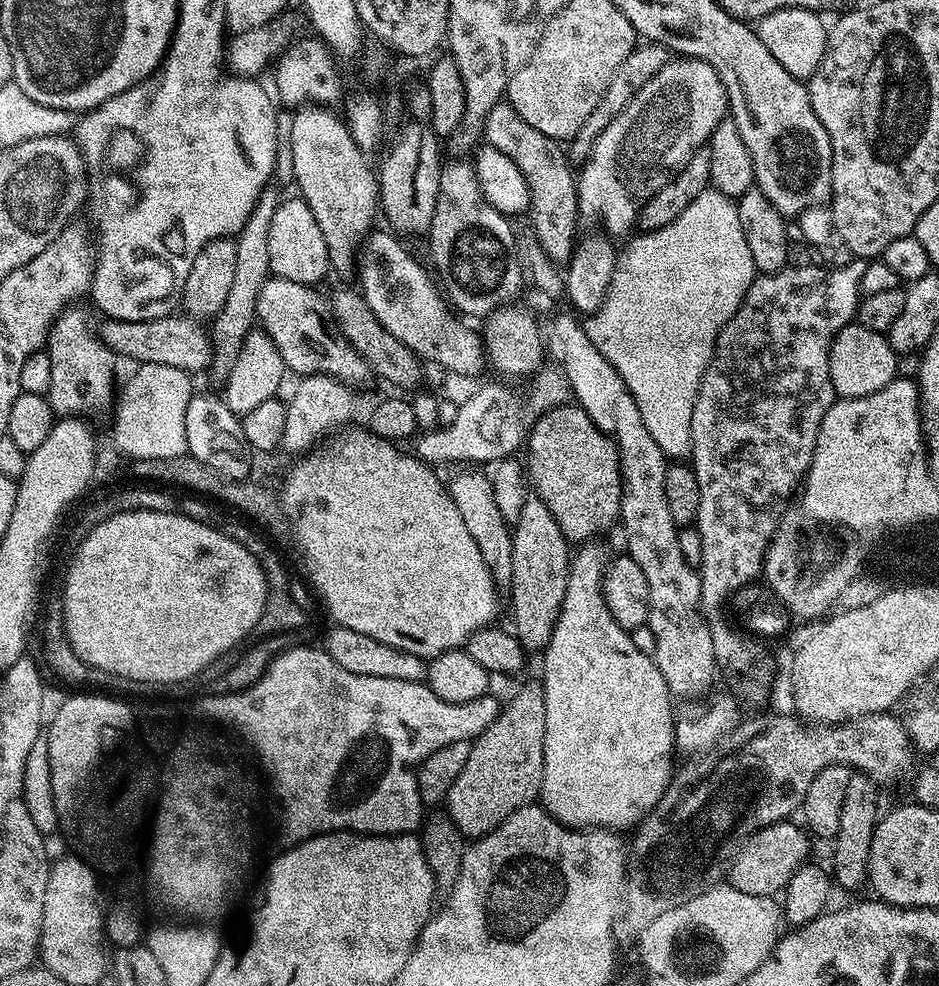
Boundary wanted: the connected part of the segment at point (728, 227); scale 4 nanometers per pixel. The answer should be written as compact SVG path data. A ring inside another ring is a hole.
M711 186L702 194L698 194L698 198L694 198L694 202L690 202L690 206L686 206L686 210L682 210L682 214L678 214L678 218L674 218L674 222L656 228L653 232L644 232L639 235L633 235L627 241L629 244L625 246L624 250L622 248L622 251L617 255L616 269L610 278L610 286L606 290L604 301L597 306L595 312L587 317L586 327L590 342L594 342L594 346L598 346L598 354L602 354L602 358L606 358L606 362L610 362L610 366L614 366L614 370L618 370L622 382L626 382L636 403L636 409L642 414L642 422L646 422L646 430L650 430L654 442L658 442L658 446L669 461L680 462L691 457L692 454L694 402L698 398L698 390L704 380L708 364L712 361L716 340L720 337L720 332L726 326L726 322L730 322L730 318L738 310L746 290L750 290L752 281L756 279L758 273L754 266L754 258L750 258L750 246L746 246L746 234L742 234L742 222L738 222L736 200Z

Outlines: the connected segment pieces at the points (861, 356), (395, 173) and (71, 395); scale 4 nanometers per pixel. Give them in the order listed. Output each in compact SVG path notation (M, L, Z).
M858 322L847 324L842 330L838 330L838 334L832 337L828 357L830 380L837 397L845 400L878 394L878 390L882 390L892 380L897 379L898 353L890 346L887 335L870 330Z
M408 122L408 125L401 130L396 136L396 141L392 144L392 149L384 156L384 161L381 162L380 168L378 164L378 183L380 185L380 195L378 197L379 207L382 209L382 216L388 219L387 227L391 229L393 233L401 234L400 232L420 232L425 233L427 228L432 225L432 219L434 218L434 210L438 206L438 186L440 185L440 169L442 167L442 159L440 160L440 148L442 152L442 144L438 139L435 132L432 131L431 127L424 122Z
M69 306L57 316L48 335L46 351L50 358L50 386L47 390L48 404L53 413L60 418L89 418L88 416L100 416L103 412L111 413L114 401L118 396L118 384L116 388L116 353L105 346L100 339L97 329L88 325L88 312L80 306Z

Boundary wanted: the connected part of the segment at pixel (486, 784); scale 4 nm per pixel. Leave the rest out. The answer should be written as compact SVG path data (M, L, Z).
M543 683L524 684L501 707L498 718L485 732L471 741L470 758L462 766L462 774L450 786L446 812L457 828L468 838L479 838L492 832L506 818L539 797L544 777L544 743L546 742L546 698Z

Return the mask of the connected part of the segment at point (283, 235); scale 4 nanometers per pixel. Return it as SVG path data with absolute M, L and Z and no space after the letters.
M302 198L296 200L281 199L278 211L270 222L270 273L278 278L286 278L290 282L319 285L319 280L330 272L328 263L328 247L326 238L322 238L322 229L314 219L310 206Z

